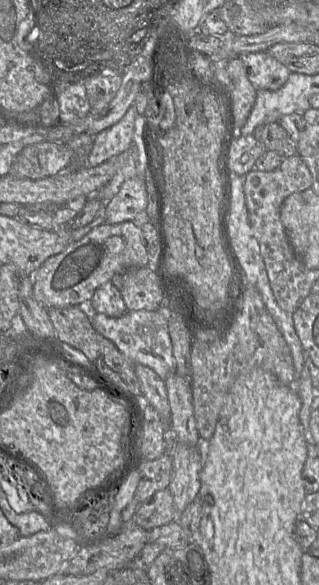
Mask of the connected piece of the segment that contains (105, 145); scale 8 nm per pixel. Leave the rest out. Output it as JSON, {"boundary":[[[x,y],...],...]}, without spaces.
{"boundary":[[[131,105],[115,125],[94,136],[94,145],[85,167],[96,167],[109,158],[128,150],[133,145],[137,109]]]}

